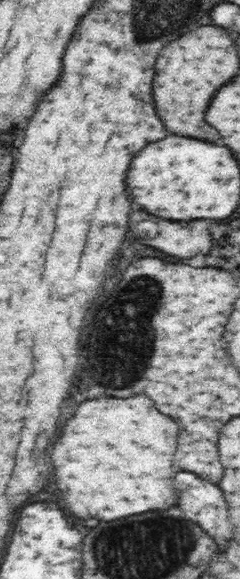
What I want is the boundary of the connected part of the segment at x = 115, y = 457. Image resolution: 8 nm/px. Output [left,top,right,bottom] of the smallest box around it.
[50,394,180,522]

